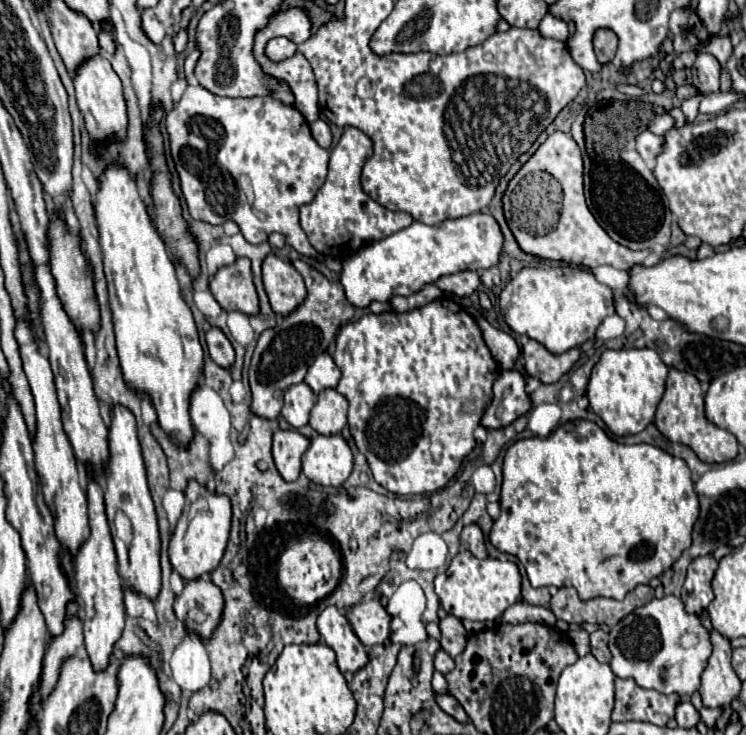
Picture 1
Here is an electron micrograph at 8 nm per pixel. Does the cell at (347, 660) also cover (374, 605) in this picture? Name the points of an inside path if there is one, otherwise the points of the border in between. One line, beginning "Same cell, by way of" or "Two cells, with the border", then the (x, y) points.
Two cells, with the border (345, 612), (353, 631), (355, 631), (355, 635), (359, 637), (361, 643), (368, 649)

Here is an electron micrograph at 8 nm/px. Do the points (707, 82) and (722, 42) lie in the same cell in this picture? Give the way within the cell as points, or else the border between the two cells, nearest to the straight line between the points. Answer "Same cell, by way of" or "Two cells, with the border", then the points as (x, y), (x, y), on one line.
Two cells, with the border (702, 52), (709, 53), (715, 56), (723, 67)

